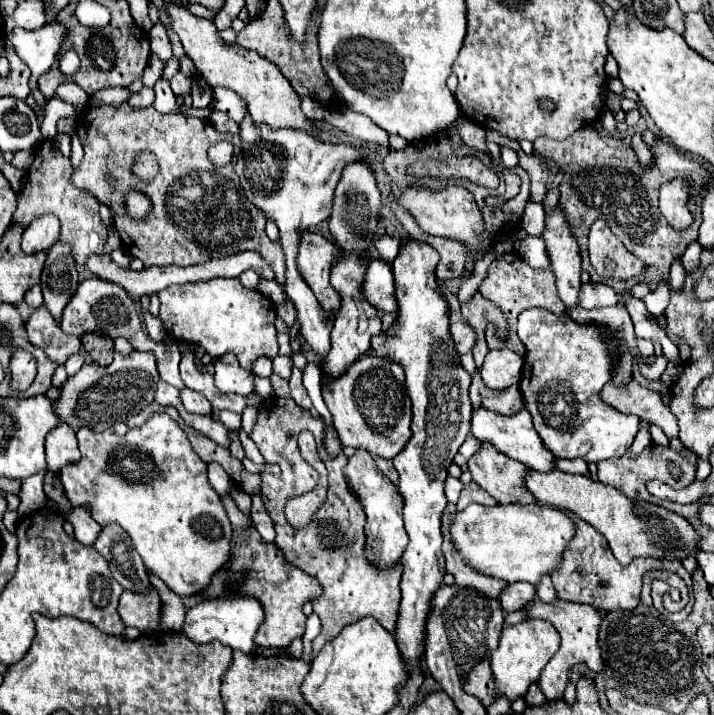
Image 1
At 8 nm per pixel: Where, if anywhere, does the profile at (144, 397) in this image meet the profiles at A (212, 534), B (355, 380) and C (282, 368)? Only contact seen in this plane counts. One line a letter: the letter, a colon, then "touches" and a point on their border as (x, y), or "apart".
A: touches (83, 427)
B: apart
C: apart

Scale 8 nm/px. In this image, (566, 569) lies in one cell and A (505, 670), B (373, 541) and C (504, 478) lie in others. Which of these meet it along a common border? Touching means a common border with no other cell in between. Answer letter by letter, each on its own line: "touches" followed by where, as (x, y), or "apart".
A: apart
B: apart
C: apart

